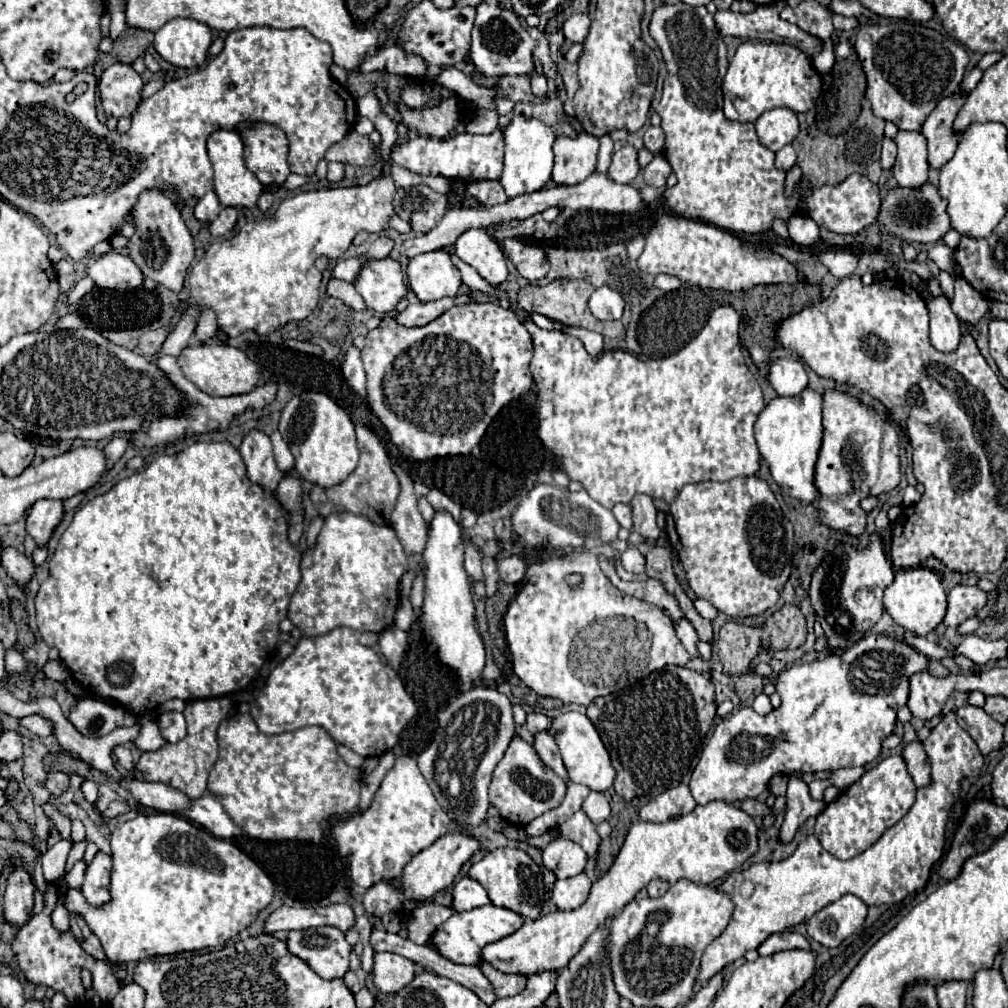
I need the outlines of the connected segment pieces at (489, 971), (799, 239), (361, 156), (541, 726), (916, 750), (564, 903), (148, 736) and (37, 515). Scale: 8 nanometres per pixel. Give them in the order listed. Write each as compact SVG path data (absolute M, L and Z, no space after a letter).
M481 964L481 970L489 978L489 982L493 984L493 990L497 992L497 998L509 998L509 996L515 996L515 994L525 990L527 976L497 972L497 968L493 968L491 964Z
M793 214L787 220L787 228L789 228L791 240L801 244L801 246L809 246L809 244L819 240L819 228L817 228L817 224L809 216Z
M355 130L347 132L343 136L343 140L339 140L337 144L331 144L325 152L325 160L327 162L343 162L343 164L351 164L351 166L367 166L369 158L373 156L375 144L369 140L369 136L357 134Z
M529 712L529 714L527 714L525 726L527 726L531 732L549 730L549 724L551 724L551 718L545 716L545 714L539 714L539 712Z
M911 742L903 748L903 760L907 764L907 770L915 782L917 788L923 788L929 784L931 780L931 766L929 766L929 758L923 750L921 742Z
M577 874L573 878L557 880L551 892L551 900L559 910L575 910L579 908L591 890L591 880L587 874Z
M151 714L147 716L139 716L137 718L137 726L139 726L139 736L135 738L135 748L139 748L141 752L149 752L149 750L157 750L165 744L165 738L159 732L159 726L155 722L155 718Z
M37 500L31 506L27 516L27 534L35 538L37 546L45 546L63 518L63 502L61 500Z

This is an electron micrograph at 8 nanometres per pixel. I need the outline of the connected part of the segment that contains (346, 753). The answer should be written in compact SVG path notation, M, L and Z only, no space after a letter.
M337 746L337 752L339 752L339 756L349 764L349 766L353 766L353 768L359 768L361 764L363 764L363 756L359 756L359 754L355 754L353 750L349 750L347 746Z

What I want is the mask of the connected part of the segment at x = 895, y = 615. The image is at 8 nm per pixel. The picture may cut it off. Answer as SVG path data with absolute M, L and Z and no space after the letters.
M913 568L913 570L899 570L895 572L893 582L883 592L883 604L889 616L903 628L925 636L933 632L945 616L947 608L947 594L941 586L941 578L929 568Z

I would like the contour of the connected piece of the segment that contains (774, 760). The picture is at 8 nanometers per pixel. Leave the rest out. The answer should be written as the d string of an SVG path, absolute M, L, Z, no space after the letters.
M877 634L861 638L843 654L829 654L801 666L785 668L777 676L777 694L781 696L779 708L759 716L751 706L743 706L715 726L715 732L691 774L689 788L693 798L697 804L709 804L713 800L739 802L763 794L767 782L775 774L791 774L799 770L811 774L835 772L839 768L855 768L873 762L881 754L883 738L891 736L895 730L897 710L907 704L909 676L923 670L927 670L923 654L905 642Z

